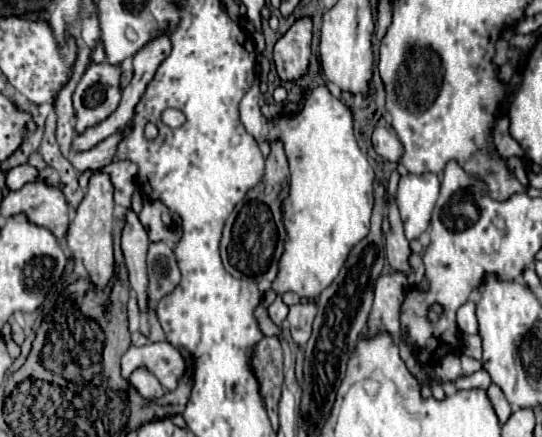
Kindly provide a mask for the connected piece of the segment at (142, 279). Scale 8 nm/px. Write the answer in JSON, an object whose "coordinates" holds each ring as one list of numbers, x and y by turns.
{"coordinates":[[126,210,126,224,122,230,122,252,126,268,130,274,130,286,138,294,138,306,146,312,148,302,148,274,146,274,146,252,148,252,148,234,142,228,138,216,132,210]]}

